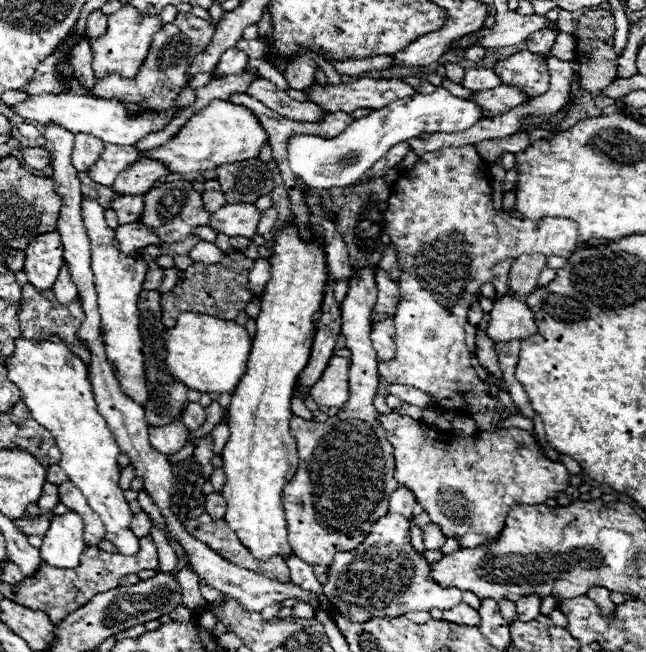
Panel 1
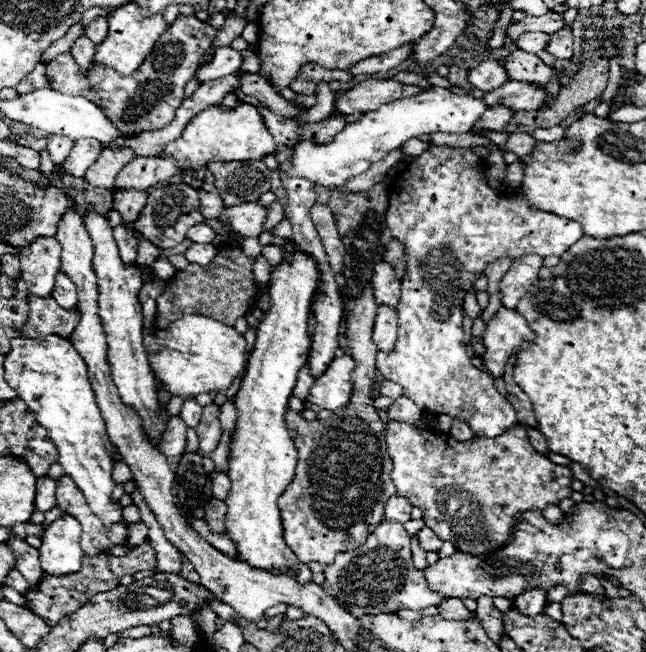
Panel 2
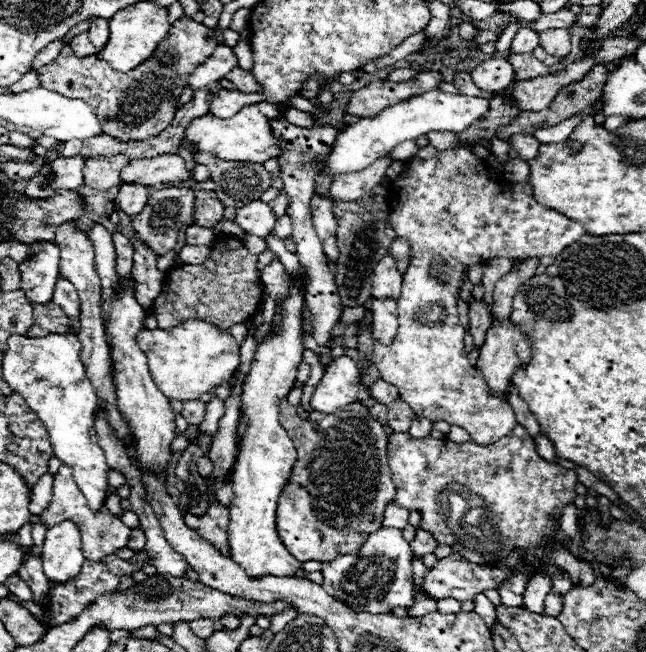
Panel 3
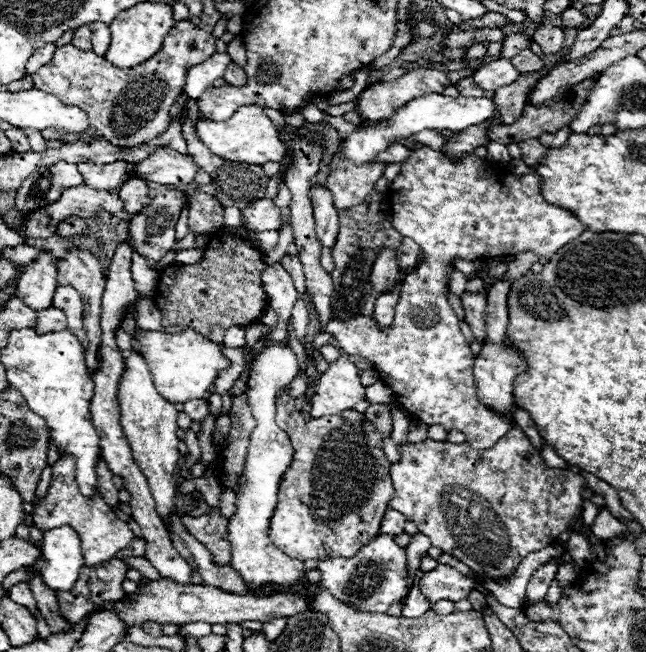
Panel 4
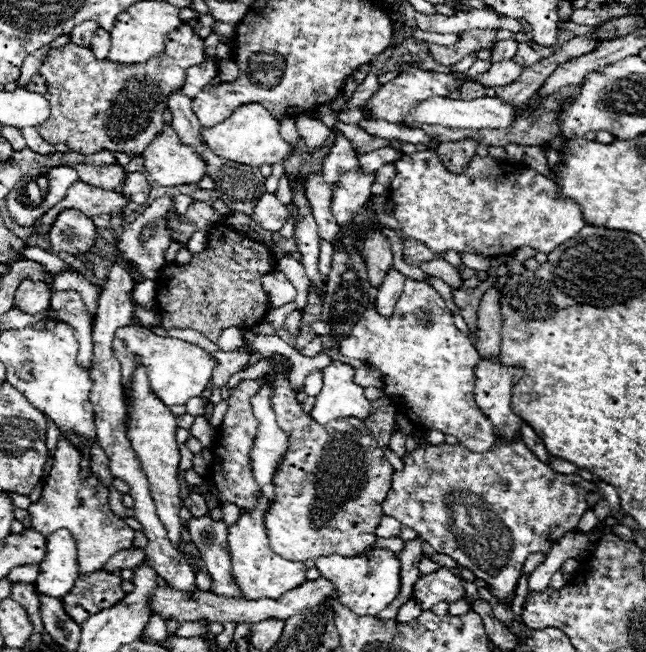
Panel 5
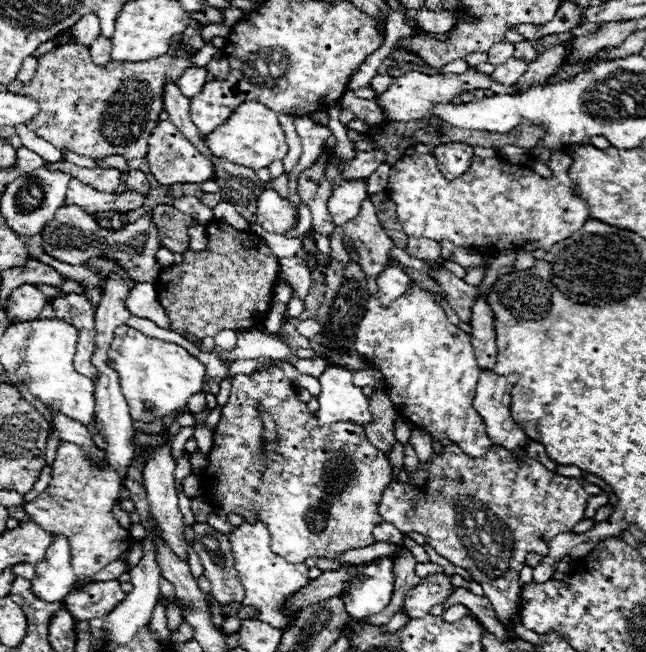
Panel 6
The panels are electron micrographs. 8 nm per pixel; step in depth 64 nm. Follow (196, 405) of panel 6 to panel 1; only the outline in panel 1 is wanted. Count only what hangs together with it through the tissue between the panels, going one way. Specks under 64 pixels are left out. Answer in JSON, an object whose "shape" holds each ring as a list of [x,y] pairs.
{"shape":[[[188,402],[188,406],[184,406],[184,414],[180,420],[188,430],[196,430],[204,424],[204,408],[198,402]]]}

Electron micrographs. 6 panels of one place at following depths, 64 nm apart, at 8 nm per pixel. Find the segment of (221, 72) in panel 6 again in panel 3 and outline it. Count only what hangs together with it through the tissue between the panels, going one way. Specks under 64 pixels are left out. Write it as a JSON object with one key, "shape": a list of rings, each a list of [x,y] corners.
{"shape":[[[236,66],[236,70],[230,70],[228,72],[228,80],[242,92],[256,92],[258,90],[258,84],[254,80],[254,76],[242,68]]]}

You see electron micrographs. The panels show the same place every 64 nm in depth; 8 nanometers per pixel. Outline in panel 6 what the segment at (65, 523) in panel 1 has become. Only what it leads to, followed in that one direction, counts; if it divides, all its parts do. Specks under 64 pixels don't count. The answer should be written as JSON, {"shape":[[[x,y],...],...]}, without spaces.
{"shape":[[[56,536],[48,546],[44,562],[36,564],[36,574],[30,580],[32,592],[44,602],[60,602],[74,586],[76,574],[70,566],[70,546],[64,536]]]}

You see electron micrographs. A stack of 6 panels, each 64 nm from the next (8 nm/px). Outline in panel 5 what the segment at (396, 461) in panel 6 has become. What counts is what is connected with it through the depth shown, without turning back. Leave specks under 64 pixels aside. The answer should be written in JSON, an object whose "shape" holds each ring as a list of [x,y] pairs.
{"shape":[[[396,430],[396,432],[394,432],[394,436],[392,436],[392,440],[390,440],[390,450],[392,450],[398,458],[402,458],[402,456],[404,456],[404,452],[406,452],[404,442],[406,442],[406,438]]]}

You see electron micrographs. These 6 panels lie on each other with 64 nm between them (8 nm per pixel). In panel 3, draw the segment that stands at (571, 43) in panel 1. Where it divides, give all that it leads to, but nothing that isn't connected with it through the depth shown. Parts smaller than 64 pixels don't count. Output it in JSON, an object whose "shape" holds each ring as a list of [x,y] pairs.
{"shape":[[[556,28],[556,30],[546,30],[540,32],[540,46],[550,54],[550,56],[566,56],[570,52],[570,34]]]}

